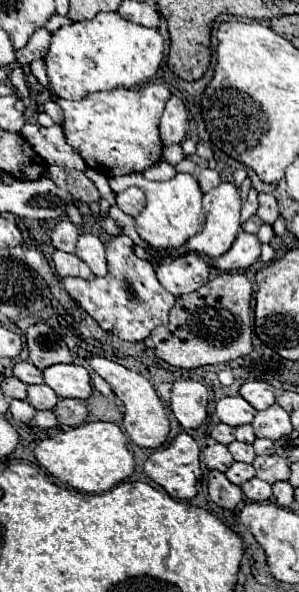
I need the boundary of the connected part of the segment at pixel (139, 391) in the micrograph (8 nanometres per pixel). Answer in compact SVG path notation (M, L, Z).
M92 358L90 360L90 366L96 374L100 374L114 390L114 394L122 400L122 404L126 406L126 412L124 412L124 428L130 436L130 440L138 446L144 446L144 448L160 448L166 438L168 438L168 432L170 432L170 424L168 424L168 416L164 412L164 406L162 402L158 400L156 392L154 392L154 386L150 384L148 378L144 378L142 374L136 374L112 360L106 360L106 358Z

